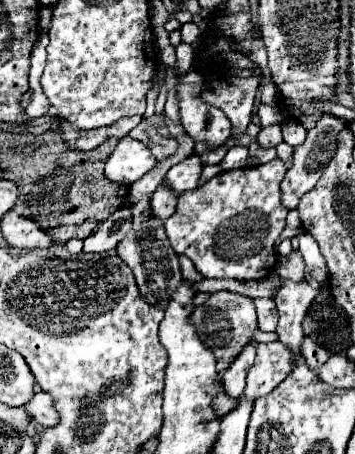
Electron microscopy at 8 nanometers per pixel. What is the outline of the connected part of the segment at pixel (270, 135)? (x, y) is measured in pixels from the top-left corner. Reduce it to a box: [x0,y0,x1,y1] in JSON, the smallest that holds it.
[258,124,282,148]

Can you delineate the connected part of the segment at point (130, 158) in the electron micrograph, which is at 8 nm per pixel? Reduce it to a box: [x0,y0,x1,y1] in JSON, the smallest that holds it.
[106,136,156,184]

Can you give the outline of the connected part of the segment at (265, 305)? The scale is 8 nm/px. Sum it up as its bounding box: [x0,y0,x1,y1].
[254,298,278,332]

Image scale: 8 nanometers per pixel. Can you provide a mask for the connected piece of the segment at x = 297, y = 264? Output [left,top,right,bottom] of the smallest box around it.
[278,250,304,280]

